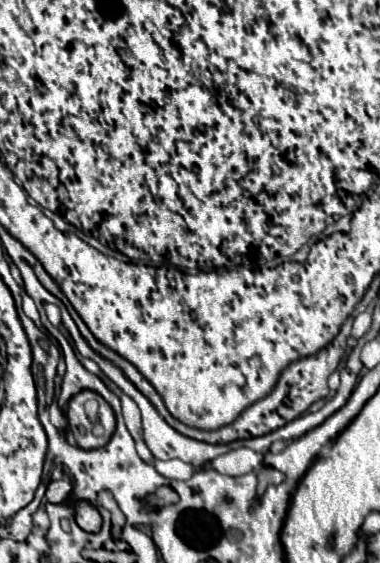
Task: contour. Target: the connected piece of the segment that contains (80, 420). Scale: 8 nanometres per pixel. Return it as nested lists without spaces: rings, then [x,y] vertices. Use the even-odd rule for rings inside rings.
[[[82,390],[80,394],[76,394],[68,402],[66,418],[68,418],[70,430],[76,438],[76,444],[84,450],[106,446],[106,442],[112,438],[112,434],[116,430],[116,418],[114,418],[114,412],[112,412],[110,404],[100,394],[92,392],[92,390]],[[92,398],[98,400],[98,404],[100,404],[96,422],[90,422],[86,412],[84,412],[84,404]]]

